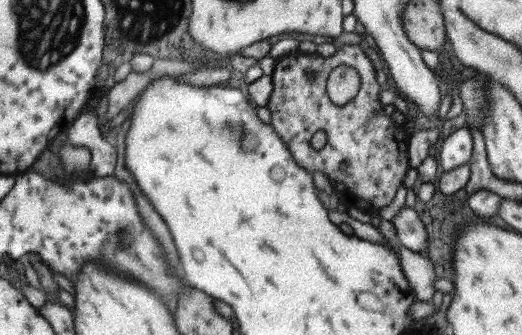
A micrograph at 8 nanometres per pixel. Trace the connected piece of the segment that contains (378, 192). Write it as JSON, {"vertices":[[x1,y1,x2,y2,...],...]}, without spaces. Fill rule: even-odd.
{"vertices":[[341,44,341,48,337,48,337,51,329,57,301,52,289,53,276,59,271,76,273,91,266,105,272,117,270,125,281,136,297,165,305,168,310,174,322,171,327,175,334,189,335,201,348,209,355,207,377,211,387,207,393,201,397,189,404,183,406,173,411,168,408,156,410,136,403,127,393,123,391,116,384,112,384,105,379,100,382,88,376,78,376,69,363,49,357,44],[340,65,348,65,360,75,357,95,342,106,333,103,326,90,326,81,332,69],[306,71,314,73,314,77,307,78],[317,130,325,130,327,134,327,142,320,150,315,150,311,146,311,137]]}

